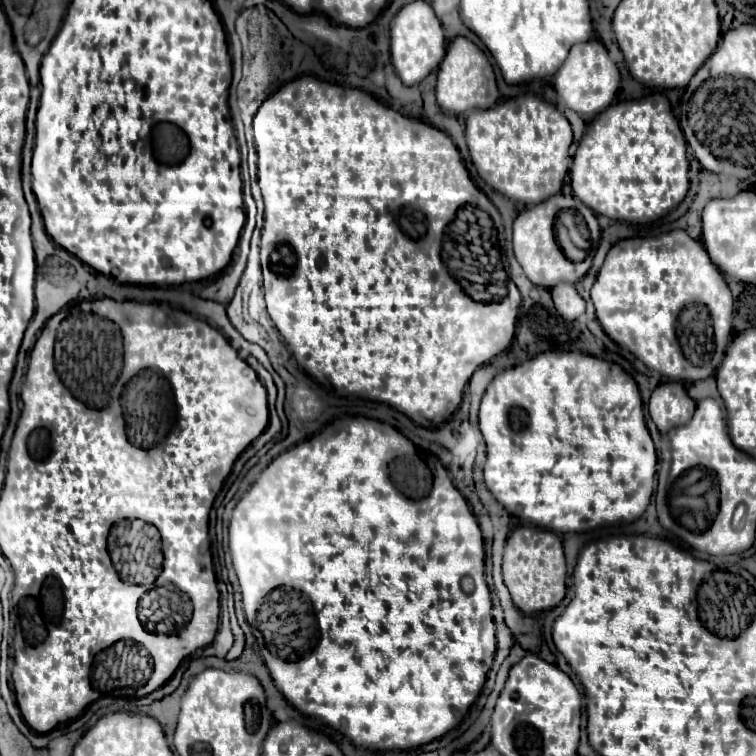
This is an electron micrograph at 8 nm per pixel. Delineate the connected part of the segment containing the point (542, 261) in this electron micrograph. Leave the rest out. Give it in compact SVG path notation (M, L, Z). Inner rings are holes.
M558 193L532 208L526 208L524 212L518 214L518 218L514 220L514 238L512 238L512 244L514 244L514 256L516 260L520 262L520 266L524 268L524 274L526 278L536 284L536 286L542 286L542 288L552 288L560 282L578 282L590 268L590 262L568 262L568 258L564 258L564 254L560 254L560 248L556 246L556 238L554 231L554 221L557 213L562 209L575 208L587 225L590 234L591 250L595 250L598 247L598 243L601 237L601 228L598 222L597 215L583 205L579 207L579 200L573 195L564 195ZM592 213L592 214L591 214ZM592 220L592 222L590 222ZM590 222L590 226L588 226Z

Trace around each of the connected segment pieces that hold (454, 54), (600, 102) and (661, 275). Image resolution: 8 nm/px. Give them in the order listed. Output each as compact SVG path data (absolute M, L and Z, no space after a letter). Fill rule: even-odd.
M458 36L450 42L448 52L438 68L436 100L444 112L452 112L452 114L462 114L462 112L476 110L476 108L486 110L486 108L492 108L496 104L498 88L496 88L492 64L484 56L484 52L468 38Z
M588 40L588 42L572 46L570 56L566 58L566 62L560 66L560 70L554 76L554 88L556 88L558 96L564 100L564 104L570 110L574 110L582 116L596 116L596 114L604 112L614 100L618 84L620 84L618 68L610 60L602 42L598 42L598 40Z
M674 230L662 240L628 238L614 244L592 286L592 302L602 330L620 348L632 352L646 368L678 382L696 382L712 376L732 340L734 298L730 288L710 262L702 242L692 240L684 230Z

